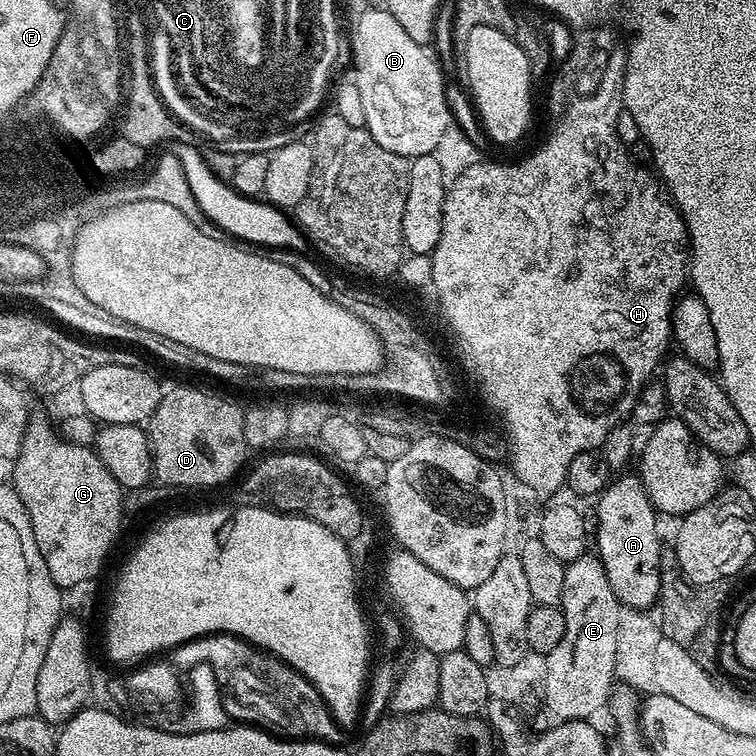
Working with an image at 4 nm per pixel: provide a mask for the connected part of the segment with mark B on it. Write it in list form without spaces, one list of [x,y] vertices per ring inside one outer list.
[[[377,6],[357,15],[355,19],[355,53],[352,63],[355,71],[355,86],[362,94],[362,107],[366,110],[364,127],[378,142],[399,156],[415,158],[433,155],[435,147],[450,124],[448,118],[448,96],[444,93],[444,76],[440,64],[427,51],[425,45],[414,42],[410,34],[399,25],[387,9]]]

